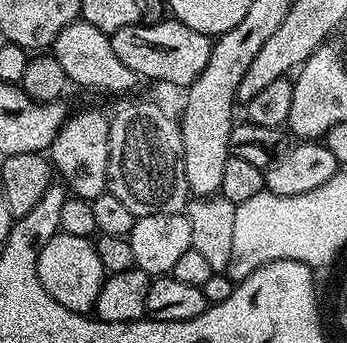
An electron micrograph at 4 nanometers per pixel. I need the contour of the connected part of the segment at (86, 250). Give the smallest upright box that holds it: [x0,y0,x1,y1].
[37,232,105,315]

